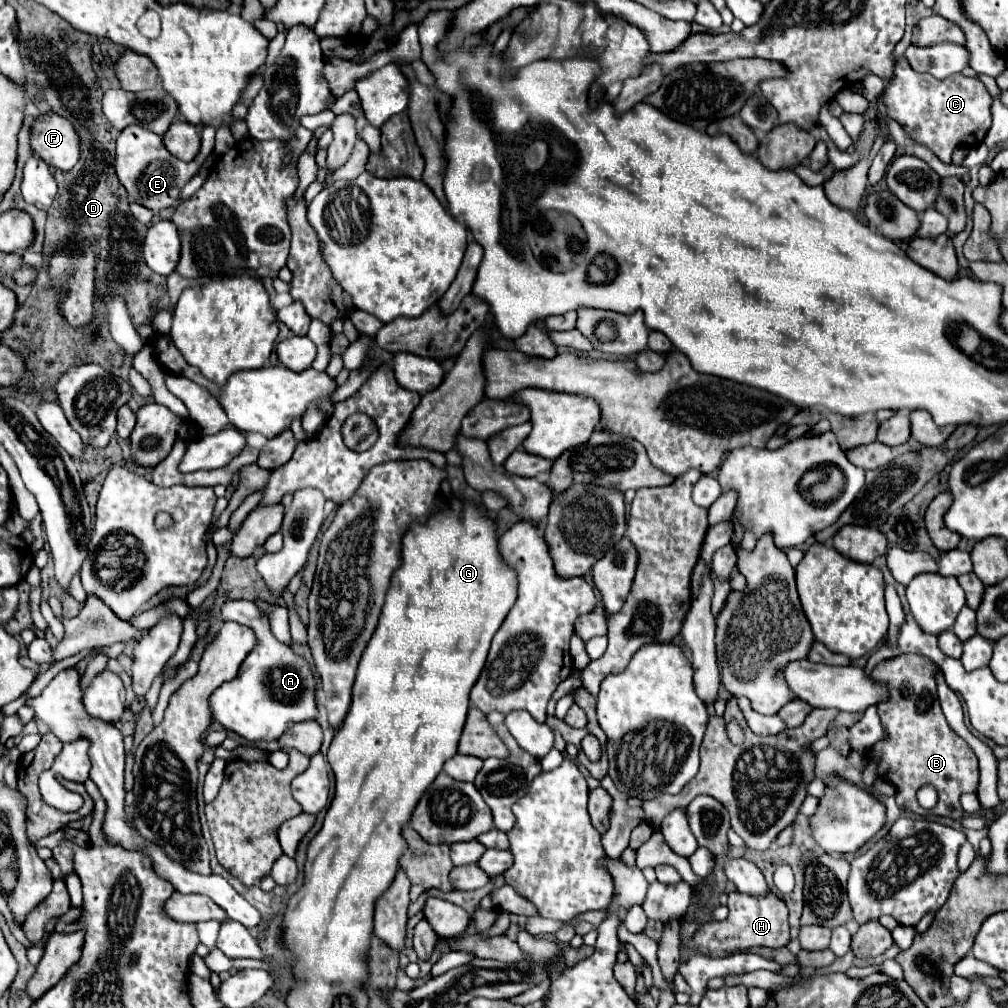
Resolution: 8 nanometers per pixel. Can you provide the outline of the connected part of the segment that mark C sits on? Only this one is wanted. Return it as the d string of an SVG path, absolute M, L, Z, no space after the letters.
M900 57L894 65L894 77L882 93L886 117L902 125L918 145L928 147L942 163L950 163L956 147L980 145L990 129L992 97L978 77L954 73L946 79L934 79L910 69L908 61Z

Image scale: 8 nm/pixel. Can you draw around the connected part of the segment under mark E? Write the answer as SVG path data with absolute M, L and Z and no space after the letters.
M128 125L116 143L116 175L120 179L120 183L126 187L130 199L134 203L140 203L148 209L152 209L154 213L166 207L174 207L180 199L182 187L200 171L204 159L214 150L214 133L216 129L212 125L206 125L201 133L201 149L200 153L194 157L194 161L184 163L178 161L176 157L172 157L172 153L164 147L162 137L140 127L140 125Z

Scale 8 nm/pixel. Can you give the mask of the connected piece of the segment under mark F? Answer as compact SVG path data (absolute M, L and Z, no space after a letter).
M46 113L32 125L32 149L48 165L70 171L80 159L80 135L68 119Z

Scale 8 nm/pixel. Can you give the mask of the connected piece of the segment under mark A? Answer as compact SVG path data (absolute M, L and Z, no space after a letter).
M226 601L222 607L222 619L248 625L256 635L256 647L248 653L240 665L238 677L224 683L210 697L214 721L226 729L238 733L248 741L274 741L288 727L300 721L316 717L314 685L316 679L308 663L294 653L294 649L282 645L270 631L268 615L256 603L250 601Z

